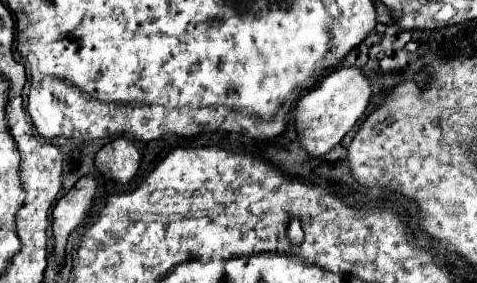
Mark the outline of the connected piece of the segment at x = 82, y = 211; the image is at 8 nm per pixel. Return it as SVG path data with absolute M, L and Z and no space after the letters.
M84 176L54 206L52 234L54 234L54 242L56 242L54 244L54 258L56 258L58 266L64 264L64 246L66 246L68 234L84 222L84 218L92 206L94 194L96 194L94 176Z

